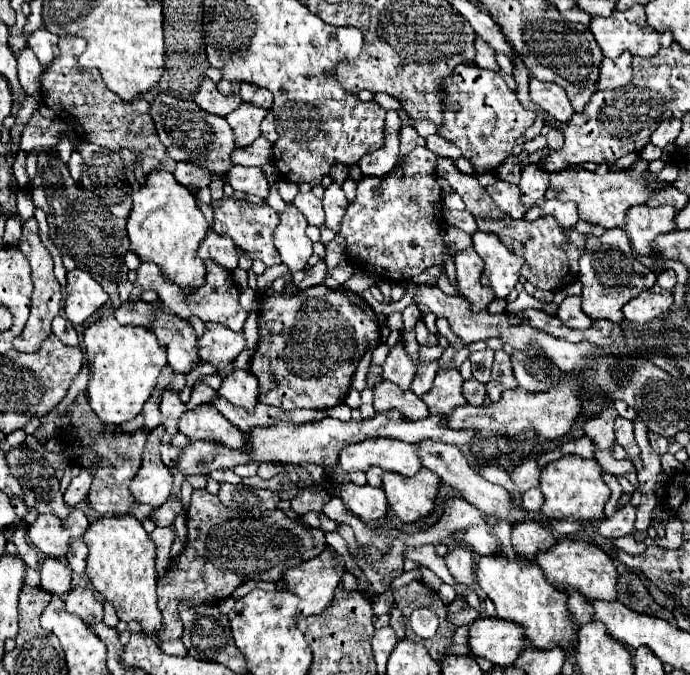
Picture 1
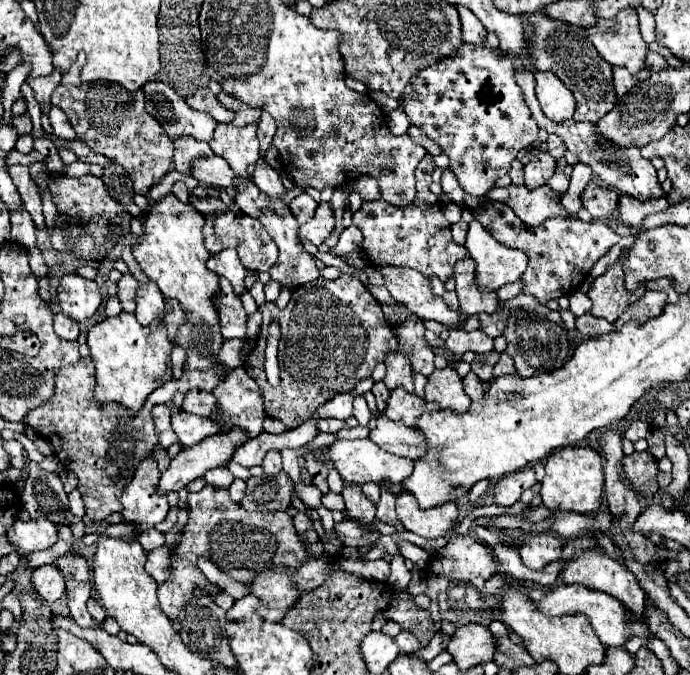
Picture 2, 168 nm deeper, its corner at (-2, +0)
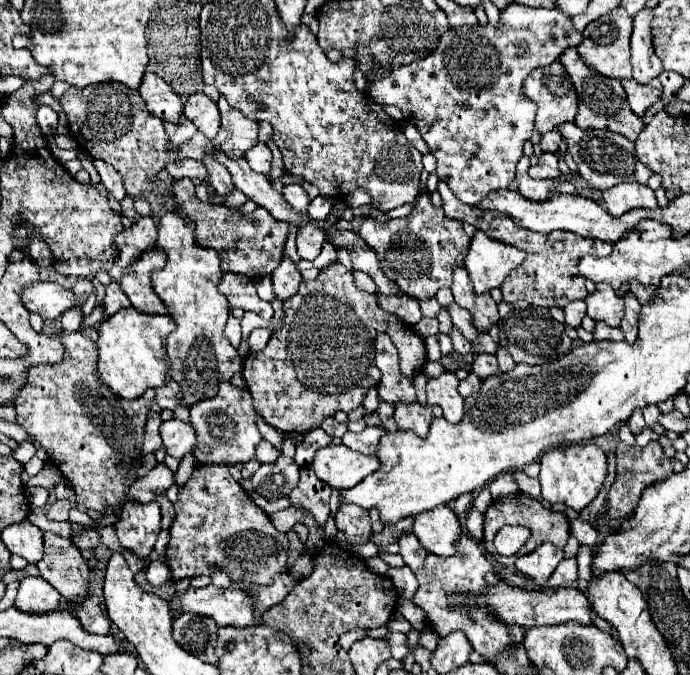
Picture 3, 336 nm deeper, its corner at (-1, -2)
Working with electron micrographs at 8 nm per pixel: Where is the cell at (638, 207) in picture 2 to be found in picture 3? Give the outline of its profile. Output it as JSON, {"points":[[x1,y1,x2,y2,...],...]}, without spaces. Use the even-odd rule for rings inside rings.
{"points":[[617,184,603,192,607,212,615,218,635,208,657,208,655,192,643,184]]}

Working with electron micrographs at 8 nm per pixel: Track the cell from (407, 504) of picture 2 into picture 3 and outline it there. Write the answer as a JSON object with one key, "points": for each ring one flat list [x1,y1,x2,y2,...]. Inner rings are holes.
{"points":[[439,506,427,514,415,516,413,534,427,552,451,556,461,536,461,524,449,506]]}

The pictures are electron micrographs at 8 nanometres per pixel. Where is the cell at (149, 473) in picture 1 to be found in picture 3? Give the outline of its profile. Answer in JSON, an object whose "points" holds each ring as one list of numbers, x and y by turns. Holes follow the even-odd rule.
{"points":[[129,500,115,524,117,538,123,548,129,548,139,558,149,556,161,530,161,510,157,504,141,504]]}

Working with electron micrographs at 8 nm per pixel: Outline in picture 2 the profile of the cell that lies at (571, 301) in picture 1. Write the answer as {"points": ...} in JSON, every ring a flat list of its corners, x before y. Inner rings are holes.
{"points":[[584,314,584,316,576,318,576,326,586,338,596,338,596,336,602,336,602,334,608,334,608,332,616,332,614,324,610,324,604,318,596,318,592,314]]}

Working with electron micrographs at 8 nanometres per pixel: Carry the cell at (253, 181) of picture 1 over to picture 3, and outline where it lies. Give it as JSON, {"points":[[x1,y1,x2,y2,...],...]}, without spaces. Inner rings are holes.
{"points":[[175,160,175,162,169,162,165,168,175,180,177,178,207,180,207,168,205,168,205,164,201,160]]}

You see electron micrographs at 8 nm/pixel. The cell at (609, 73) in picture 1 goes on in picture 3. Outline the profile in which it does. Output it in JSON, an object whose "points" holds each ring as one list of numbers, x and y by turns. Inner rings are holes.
{"points":[[623,78,621,86,625,88,631,110,637,116,641,116,647,110,647,106,651,106,651,102,655,102,655,98,659,98,663,94,663,86,661,86,659,78,653,78,647,84,639,84,633,78]]}

